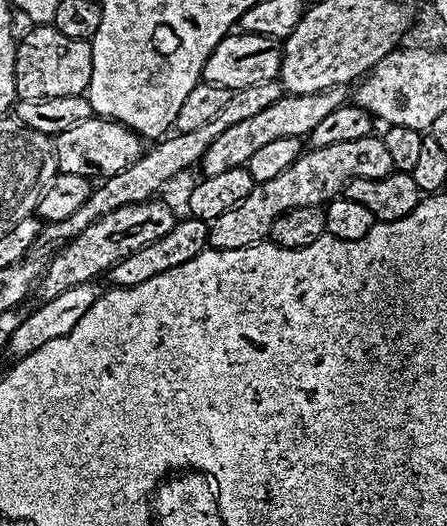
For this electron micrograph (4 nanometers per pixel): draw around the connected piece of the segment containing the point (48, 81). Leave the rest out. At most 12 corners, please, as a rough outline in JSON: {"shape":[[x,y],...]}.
{"shape":[[36,25],[16,45],[20,99],[85,94],[89,40]]}

